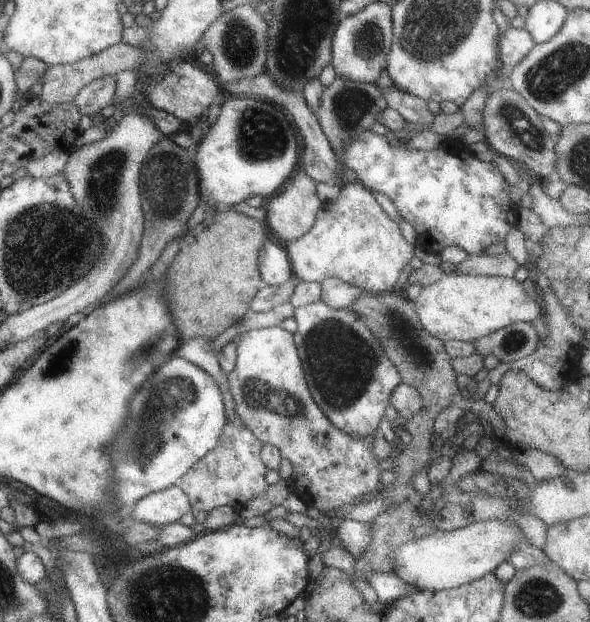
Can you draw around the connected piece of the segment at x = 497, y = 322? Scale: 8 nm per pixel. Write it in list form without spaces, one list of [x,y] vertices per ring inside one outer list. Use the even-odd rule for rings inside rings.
[[[444,274],[441,279],[422,287],[412,300],[422,326],[441,341],[459,340],[473,343],[484,335],[493,333],[510,323],[531,322],[543,315],[540,301],[535,301],[523,283],[514,277],[489,277],[486,275]]]

